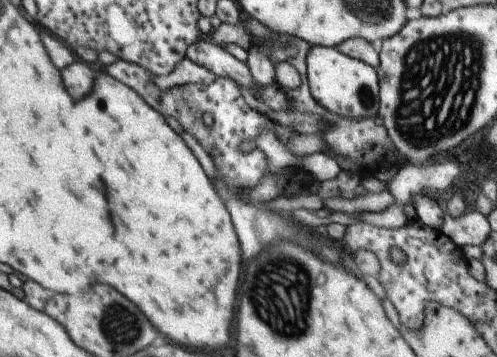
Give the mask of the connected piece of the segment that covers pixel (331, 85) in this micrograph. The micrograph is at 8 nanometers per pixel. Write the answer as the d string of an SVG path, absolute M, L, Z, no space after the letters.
M310 46L306 56L307 80L310 92L328 114L344 119L373 118L379 110L379 80L377 69L370 64L342 54L336 47Z

